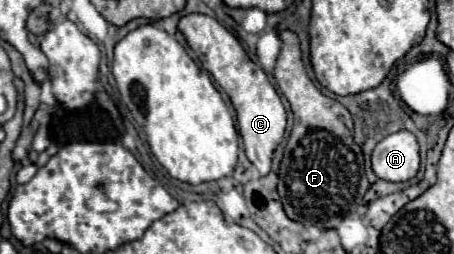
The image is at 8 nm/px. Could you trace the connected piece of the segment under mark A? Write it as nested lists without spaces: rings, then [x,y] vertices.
[[[400,130],[380,140],[372,152],[372,170],[386,182],[408,182],[420,168],[414,134]]]

